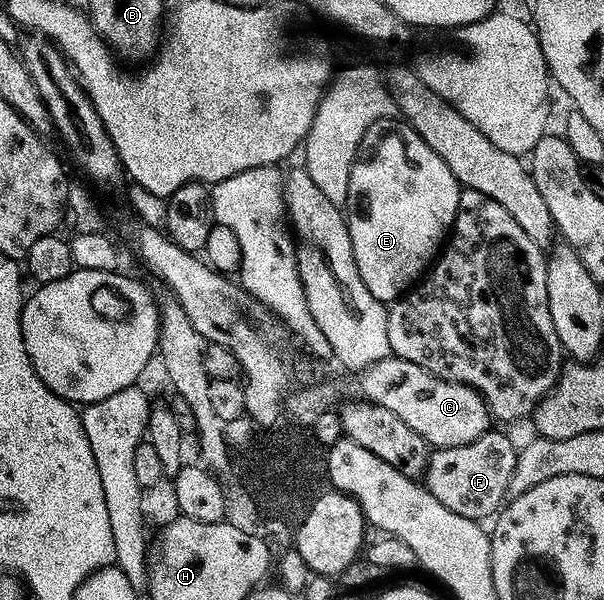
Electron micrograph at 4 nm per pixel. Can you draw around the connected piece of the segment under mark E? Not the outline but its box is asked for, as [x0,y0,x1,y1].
[347,119,462,303]

